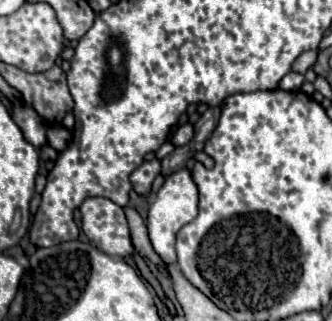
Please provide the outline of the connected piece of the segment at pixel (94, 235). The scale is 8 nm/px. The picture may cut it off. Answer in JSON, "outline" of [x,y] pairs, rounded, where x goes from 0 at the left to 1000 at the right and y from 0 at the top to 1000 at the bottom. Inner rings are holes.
{"outline":[[[265,614],[241,639],[247,720],[313,788],[380,801],[404,782],[373,651],[325,614]]]}

